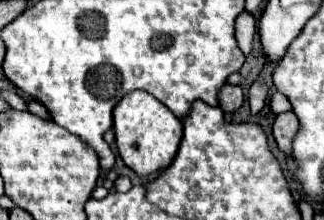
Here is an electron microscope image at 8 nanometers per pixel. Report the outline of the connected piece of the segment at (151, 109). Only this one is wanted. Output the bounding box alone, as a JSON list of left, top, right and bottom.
[113,91,183,175]

